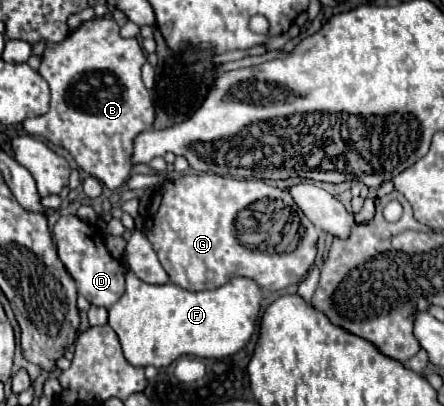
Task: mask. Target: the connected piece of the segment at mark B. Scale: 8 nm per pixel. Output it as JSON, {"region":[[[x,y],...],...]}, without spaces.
{"region":[[[111,17],[81,23],[63,43],[45,47],[39,75],[51,89],[51,107],[45,115],[25,119],[23,129],[65,147],[85,173],[109,189],[121,187],[131,171],[133,137],[155,123],[153,99],[141,79],[145,61],[139,41],[123,39]]]}

